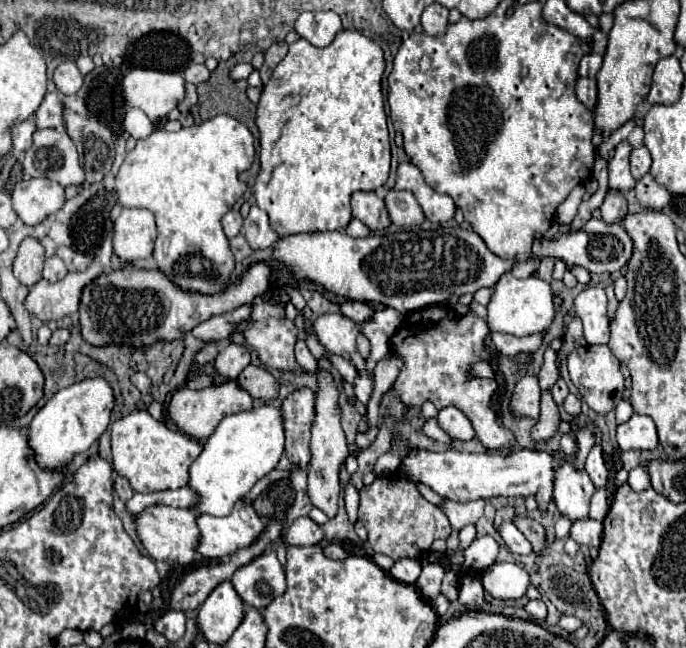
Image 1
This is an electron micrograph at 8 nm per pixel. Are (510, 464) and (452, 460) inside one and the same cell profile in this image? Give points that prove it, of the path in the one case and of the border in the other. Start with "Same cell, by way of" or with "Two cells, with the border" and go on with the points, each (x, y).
Same cell, by way of (481, 462)

